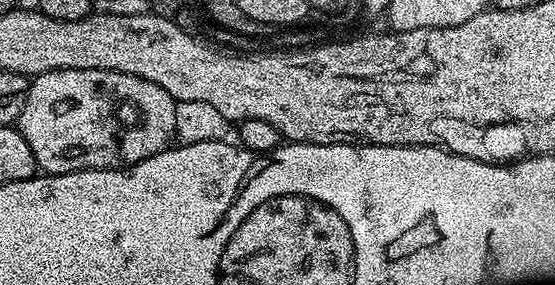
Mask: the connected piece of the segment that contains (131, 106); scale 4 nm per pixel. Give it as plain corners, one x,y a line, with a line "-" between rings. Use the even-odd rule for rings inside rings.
53,70
28,83
25,106
17,121
19,133
29,142
38,171
48,176
84,172
90,168
128,168
162,152
175,135
176,101
161,86
133,74
113,70

